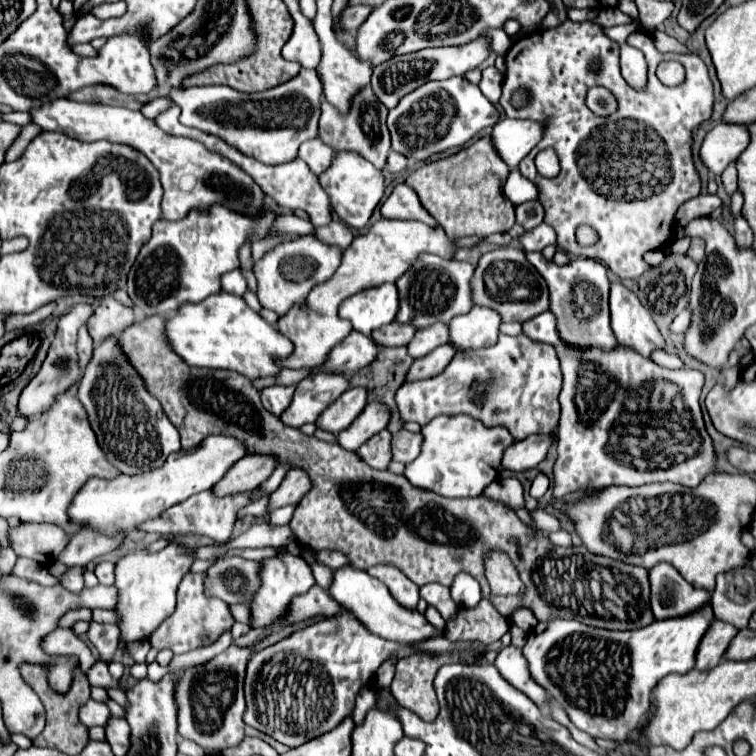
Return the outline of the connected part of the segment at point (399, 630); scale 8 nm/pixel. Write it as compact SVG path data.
M351 565L339 567L333 571L333 581L329 585L329 595L349 613L353 613L353 617L357 617L371 633L389 639L389 641L397 641L401 645L409 645L421 639L427 639L433 635L433 627L425 621L425 617L417 611L405 609L401 607L391 595L389 589L377 581L377 577L371 577L367 571L355 569Z

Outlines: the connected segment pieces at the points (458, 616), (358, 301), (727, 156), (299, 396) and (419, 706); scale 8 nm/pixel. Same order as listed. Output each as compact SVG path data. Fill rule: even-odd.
M481 599L477 607L459 607L453 619L447 619L443 637L449 641L479 641L483 647L501 639L509 629L507 619L489 599Z
M395 283L371 287L345 299L339 317L351 321L353 329L369 335L371 331L395 321L399 309L399 293Z
M719 123L701 145L701 159L711 173L721 173L749 145L749 125Z
M319 371L303 379L293 395L291 405L281 413L281 421L293 429L315 423L319 415L349 389L349 375Z
M463 649L463 651L449 651L449 653L415 653L409 657L399 659L397 663L397 671L395 671L395 679L391 683L393 695L397 699L397 703L409 711L413 711L415 715L419 715L423 721L433 721L439 713L439 703L435 697L435 689L433 689L433 677L437 673L437 669L441 665L447 663L477 663L481 657L485 655L483 649Z

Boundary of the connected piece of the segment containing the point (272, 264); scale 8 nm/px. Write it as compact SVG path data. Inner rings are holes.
M311 235L307 237L295 237L293 241L287 241L273 251L269 251L263 259L255 261L255 277L257 277L257 297L265 309L273 309L279 317L283 317L293 305L305 307L305 297L309 291L329 281L333 277L335 269L339 267L343 257L343 249L335 245L327 245Z

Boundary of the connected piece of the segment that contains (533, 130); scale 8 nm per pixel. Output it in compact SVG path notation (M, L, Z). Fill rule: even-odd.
M501 119L493 127L493 145L499 151L501 159L515 169L519 161L529 155L529 151L541 141L545 131L545 121L529 119Z

